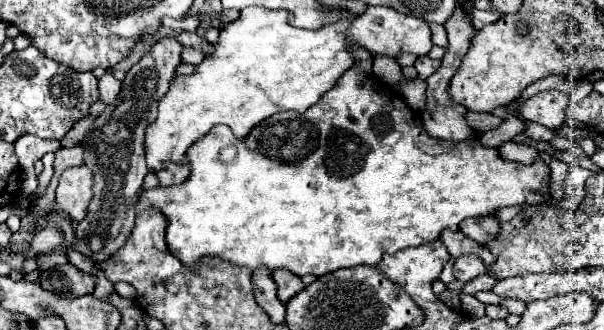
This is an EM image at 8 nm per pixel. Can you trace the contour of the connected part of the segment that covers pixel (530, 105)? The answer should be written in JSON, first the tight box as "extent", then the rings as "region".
{"extent":[521,90,571,130],"region":[[[547,90],[527,100],[521,108],[521,116],[529,122],[539,122],[547,128],[557,130],[565,122],[565,110],[569,104],[571,104],[569,94],[559,90]]]}

